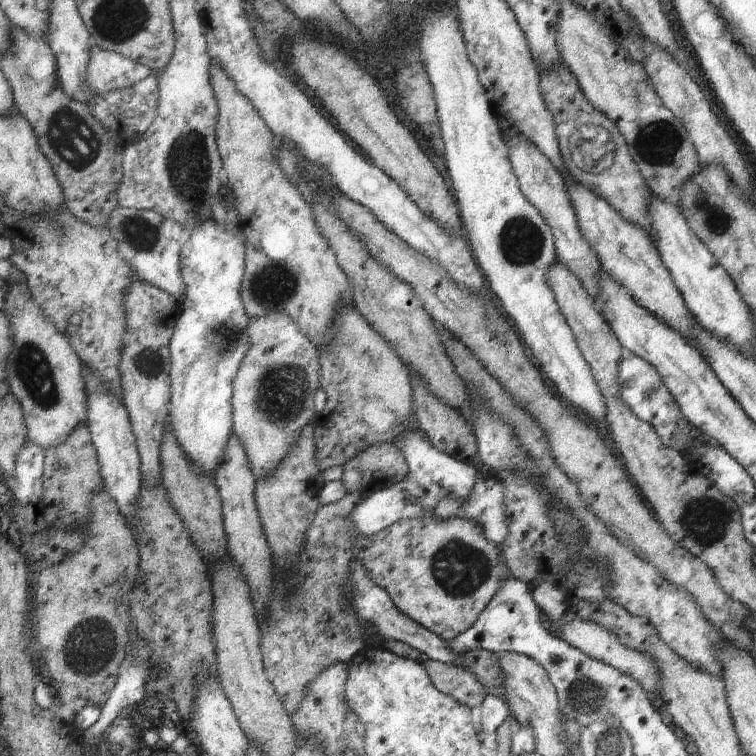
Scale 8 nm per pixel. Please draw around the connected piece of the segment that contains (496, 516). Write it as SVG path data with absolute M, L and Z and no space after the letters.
M495 472L488 476L476 477L474 488L470 490L470 498L468 500L454 500L450 494L442 500L438 500L436 508L433 510L434 518L452 518L456 516L458 519L474 520L478 522L478 526L482 528L484 538L501 545L506 538L508 527L506 526L506 516L504 514L504 488L501 480L496 476Z

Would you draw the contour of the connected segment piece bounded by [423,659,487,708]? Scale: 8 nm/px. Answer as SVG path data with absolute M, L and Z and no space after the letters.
M428 659L423 665L426 674L429 674L430 680L442 694L468 708L482 706L487 694L486 688L472 672L432 659Z

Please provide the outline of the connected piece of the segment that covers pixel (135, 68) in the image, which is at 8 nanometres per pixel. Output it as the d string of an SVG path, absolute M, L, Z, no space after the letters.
M96 44L91 45L89 53L86 87L93 95L132 87L152 74L143 64L134 62L118 52L104 50Z

